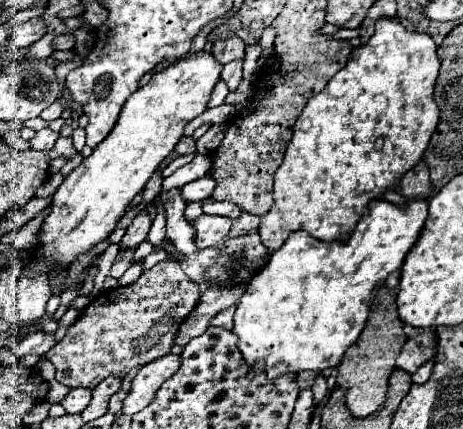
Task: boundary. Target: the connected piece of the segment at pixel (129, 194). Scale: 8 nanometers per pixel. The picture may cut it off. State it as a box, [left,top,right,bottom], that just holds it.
[38,52,222,270]

